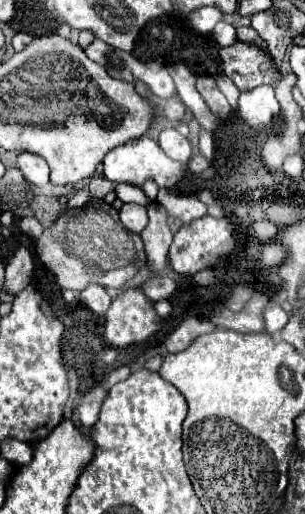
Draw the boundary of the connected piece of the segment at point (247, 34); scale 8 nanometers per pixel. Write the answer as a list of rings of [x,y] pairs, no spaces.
[[[239,27],[236,31],[238,39],[255,44],[256,46],[259,46],[263,52],[269,53],[266,42],[260,38],[252,27]]]

